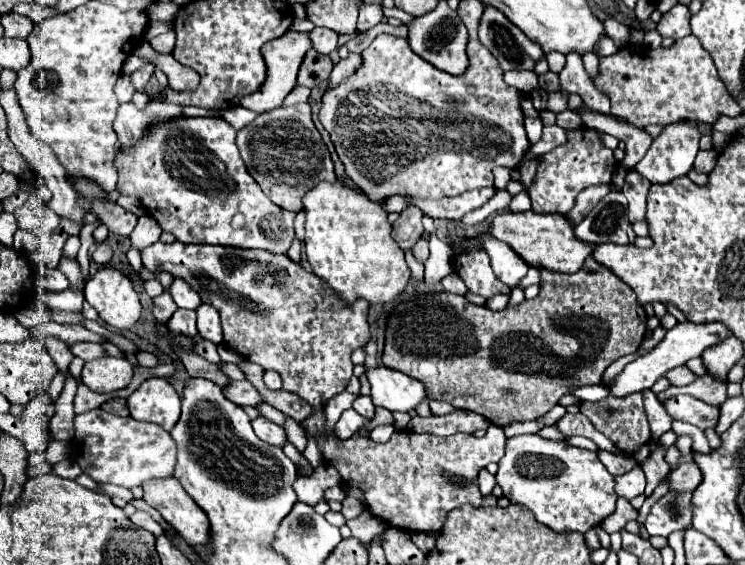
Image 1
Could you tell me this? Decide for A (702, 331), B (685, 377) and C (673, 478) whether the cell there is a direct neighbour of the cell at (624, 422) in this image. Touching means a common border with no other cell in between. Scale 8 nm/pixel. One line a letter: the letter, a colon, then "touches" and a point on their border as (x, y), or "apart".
A: touches (624, 395)
B: apart
C: apart

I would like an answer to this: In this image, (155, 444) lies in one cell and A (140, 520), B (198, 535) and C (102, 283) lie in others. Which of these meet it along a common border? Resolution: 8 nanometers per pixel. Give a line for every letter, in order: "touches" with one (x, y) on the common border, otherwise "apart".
A: apart
B: touches (157, 477)
C: apart

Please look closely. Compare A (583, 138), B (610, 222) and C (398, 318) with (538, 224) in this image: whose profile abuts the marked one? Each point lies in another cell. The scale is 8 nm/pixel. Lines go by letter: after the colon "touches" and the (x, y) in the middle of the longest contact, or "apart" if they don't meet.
A: touches (547, 213)
B: touches (581, 238)
C: touches (560, 271)

